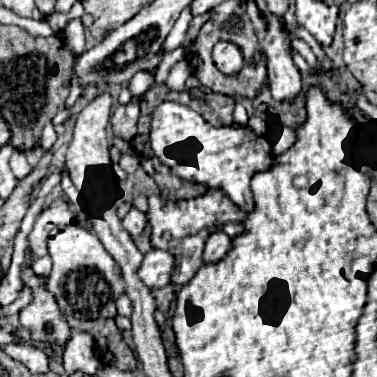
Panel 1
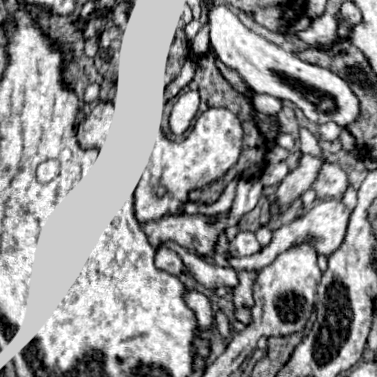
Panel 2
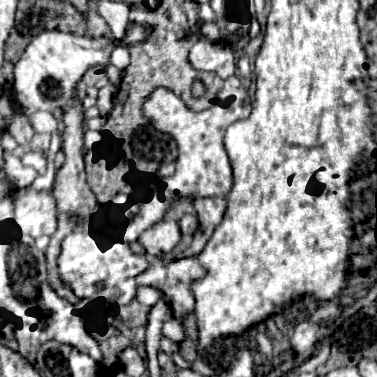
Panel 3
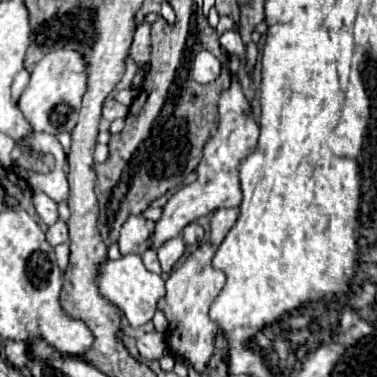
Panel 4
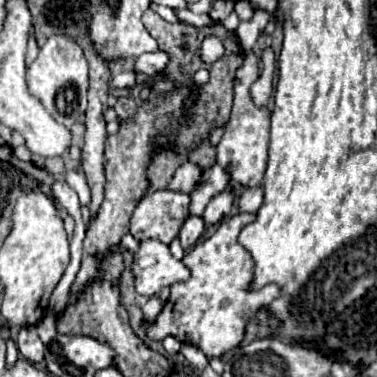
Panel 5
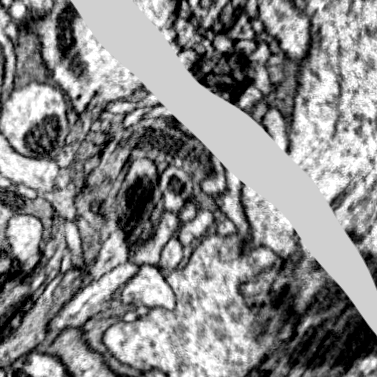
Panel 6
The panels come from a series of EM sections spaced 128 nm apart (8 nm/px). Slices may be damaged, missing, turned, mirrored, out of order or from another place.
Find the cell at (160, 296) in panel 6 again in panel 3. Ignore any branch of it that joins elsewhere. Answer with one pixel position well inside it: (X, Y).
(95, 268)

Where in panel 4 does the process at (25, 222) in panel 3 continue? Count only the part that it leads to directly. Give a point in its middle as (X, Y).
(60, 234)

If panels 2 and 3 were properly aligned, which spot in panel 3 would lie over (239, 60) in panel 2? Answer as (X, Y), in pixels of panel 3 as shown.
(129, 47)

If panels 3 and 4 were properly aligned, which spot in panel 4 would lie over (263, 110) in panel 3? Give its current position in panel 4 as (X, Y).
(275, 126)

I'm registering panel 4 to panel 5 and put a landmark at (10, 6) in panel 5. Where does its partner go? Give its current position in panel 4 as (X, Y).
(5, 23)

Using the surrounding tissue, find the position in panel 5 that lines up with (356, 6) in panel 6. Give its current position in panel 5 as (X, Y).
(348, 0)

